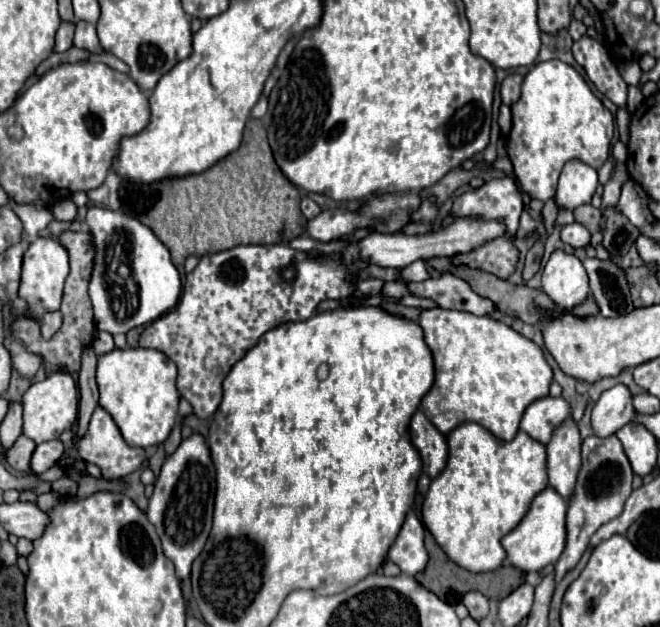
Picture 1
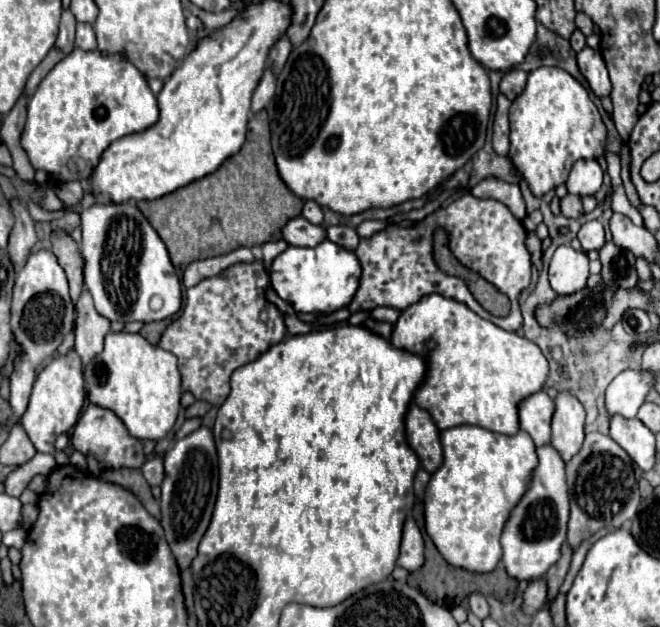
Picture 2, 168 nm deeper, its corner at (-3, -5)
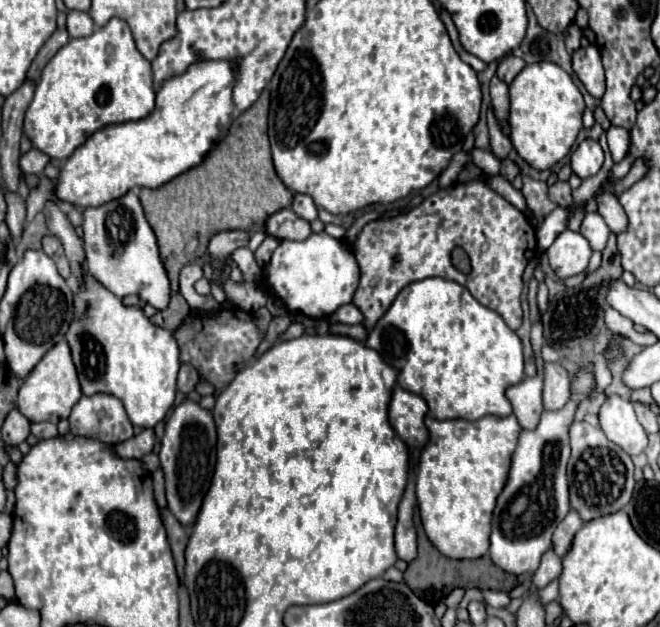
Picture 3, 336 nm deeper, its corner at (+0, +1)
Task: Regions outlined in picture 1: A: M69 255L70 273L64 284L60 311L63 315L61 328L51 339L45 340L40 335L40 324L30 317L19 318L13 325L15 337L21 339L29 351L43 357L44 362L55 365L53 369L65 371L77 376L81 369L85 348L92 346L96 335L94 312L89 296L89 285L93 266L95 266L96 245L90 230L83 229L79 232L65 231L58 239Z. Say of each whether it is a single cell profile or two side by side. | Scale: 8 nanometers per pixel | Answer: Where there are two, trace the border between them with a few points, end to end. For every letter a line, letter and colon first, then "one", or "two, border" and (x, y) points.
A: one

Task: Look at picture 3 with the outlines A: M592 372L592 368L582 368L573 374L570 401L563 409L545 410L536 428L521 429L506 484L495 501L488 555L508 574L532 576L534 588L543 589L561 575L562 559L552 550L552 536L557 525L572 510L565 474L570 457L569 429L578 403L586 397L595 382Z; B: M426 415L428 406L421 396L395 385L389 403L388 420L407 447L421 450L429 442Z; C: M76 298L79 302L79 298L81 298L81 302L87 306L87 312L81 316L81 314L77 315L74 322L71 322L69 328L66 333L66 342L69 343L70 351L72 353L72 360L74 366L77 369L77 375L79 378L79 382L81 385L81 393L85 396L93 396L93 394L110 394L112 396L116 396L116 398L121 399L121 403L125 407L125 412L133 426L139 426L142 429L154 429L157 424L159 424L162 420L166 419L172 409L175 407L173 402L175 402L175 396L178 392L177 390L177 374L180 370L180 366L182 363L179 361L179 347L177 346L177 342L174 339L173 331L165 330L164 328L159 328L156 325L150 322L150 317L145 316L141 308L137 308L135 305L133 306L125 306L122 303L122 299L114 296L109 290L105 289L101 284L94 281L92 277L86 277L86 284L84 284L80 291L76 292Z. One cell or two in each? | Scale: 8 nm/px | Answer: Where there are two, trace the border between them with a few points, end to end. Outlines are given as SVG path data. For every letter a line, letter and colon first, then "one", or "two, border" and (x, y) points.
A: two, border (551, 549), (540, 558), (539, 565), (532, 575)
B: one
C: one

